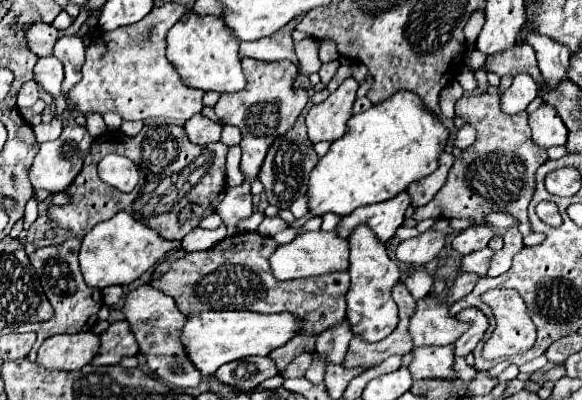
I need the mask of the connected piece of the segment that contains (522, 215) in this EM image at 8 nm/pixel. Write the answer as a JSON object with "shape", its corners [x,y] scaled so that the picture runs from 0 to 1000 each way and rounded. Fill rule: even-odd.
{"shape":[[[825,235],[804,245],[794,240],[784,255],[784,285],[808,300],[808,310],[821,325],[818,355],[784,395],[780,415],[770,430],[766,460],[753,475],[742,505],[722,515],[711,530],[711,550],[722,555],[729,545],[808,545],[814,560],[832,560],[835,535],[842,530],[876,530],[893,550],[897,590],[914,585],[914,565],[907,555],[907,510],[918,485],[918,425],[942,395],[938,375],[914,355],[912,323],[907,310],[907,280],[869,285],[859,270],[856,235]],[[904,350],[900,365],[893,365]],[[849,375],[880,375],[880,380],[852,380]]]}

